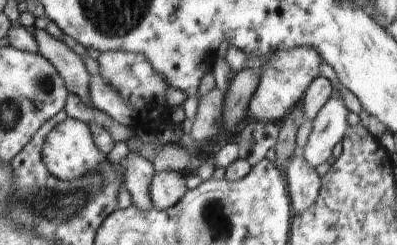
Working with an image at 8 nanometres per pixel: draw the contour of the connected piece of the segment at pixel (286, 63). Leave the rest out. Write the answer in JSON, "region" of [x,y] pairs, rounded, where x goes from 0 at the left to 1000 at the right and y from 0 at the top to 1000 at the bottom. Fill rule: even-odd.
{"region":[[[778,188],[725,204],[703,200],[668,233],[678,241],[660,261],[647,363],[625,429],[622,486],[705,506],[741,429],[758,412],[778,343],[806,306],[804,265],[811,233]]]}

